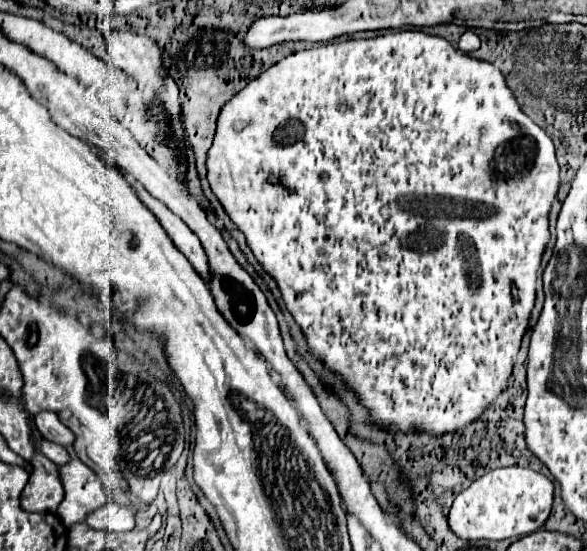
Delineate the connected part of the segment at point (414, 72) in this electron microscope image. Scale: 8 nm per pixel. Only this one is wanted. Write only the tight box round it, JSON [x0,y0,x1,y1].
[207,31,559,437]

